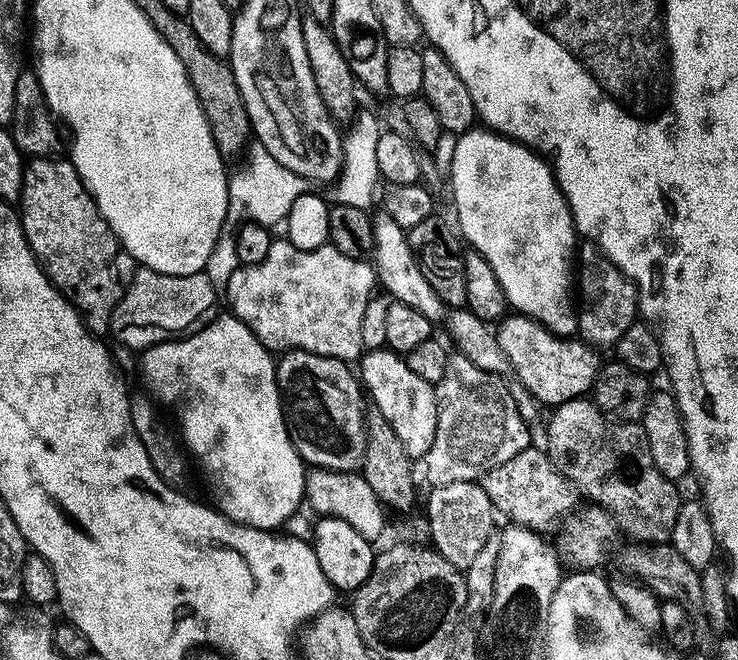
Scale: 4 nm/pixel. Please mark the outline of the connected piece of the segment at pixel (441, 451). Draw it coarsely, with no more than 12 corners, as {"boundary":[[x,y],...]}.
{"boundary":[[449,355],[422,458],[433,485],[479,481],[529,447],[497,377]]}

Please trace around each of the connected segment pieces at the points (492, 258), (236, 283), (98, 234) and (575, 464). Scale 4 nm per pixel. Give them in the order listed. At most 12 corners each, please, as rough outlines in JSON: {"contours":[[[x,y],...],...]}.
{"contours":[[[456,136],[459,235],[509,305],[575,337],[578,233],[551,163]],[[273,239],[226,300],[269,352],[365,351],[367,259]],[[71,159],[27,161],[20,225],[93,334],[138,265]],[[591,399],[551,409],[546,451],[636,542],[682,503],[643,427]]]}

